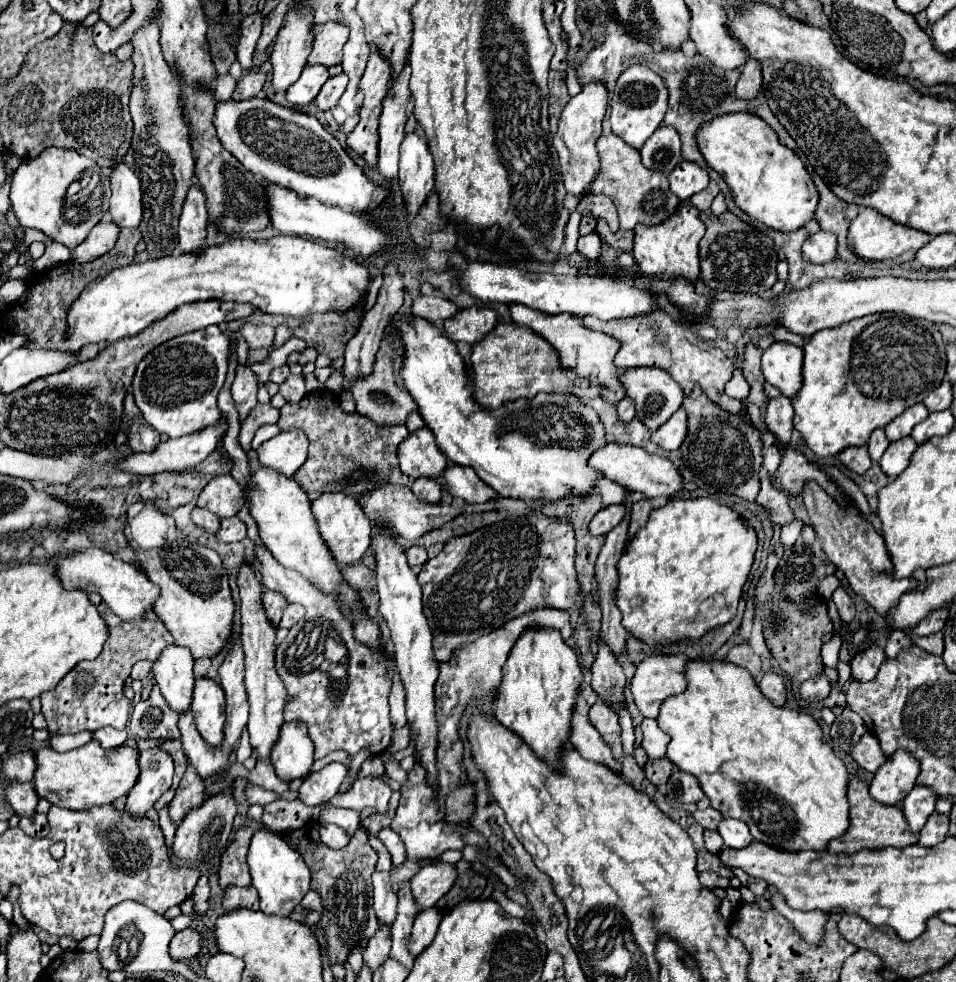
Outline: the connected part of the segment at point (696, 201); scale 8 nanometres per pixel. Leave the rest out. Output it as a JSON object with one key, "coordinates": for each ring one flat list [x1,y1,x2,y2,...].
{"coordinates":[[710,182,706,190,694,194,694,196,690,198,690,204,694,204,696,210,708,210,710,204,712,204,712,200,714,200,714,196,716,196,718,192,720,192,720,190,718,190,718,184,716,184,716,182]]}

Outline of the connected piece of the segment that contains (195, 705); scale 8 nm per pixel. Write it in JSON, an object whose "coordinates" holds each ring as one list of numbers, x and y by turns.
{"coordinates":[[198,678,190,710,208,746,220,746,224,740,224,706,224,690,214,680]]}

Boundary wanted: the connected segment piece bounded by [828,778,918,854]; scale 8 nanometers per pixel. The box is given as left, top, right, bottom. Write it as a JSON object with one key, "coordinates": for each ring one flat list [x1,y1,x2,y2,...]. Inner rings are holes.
{"coordinates":[[858,778,850,780,848,802,850,802,850,828,842,838,830,842,828,852,852,854,852,852,858,852,858,850,880,850,880,848,886,848,886,846,902,848,902,846,912,846,912,844,918,842,918,834,910,832,902,808,876,802,868,794,868,784,860,782],[890,812,892,812,892,816,890,816]]}

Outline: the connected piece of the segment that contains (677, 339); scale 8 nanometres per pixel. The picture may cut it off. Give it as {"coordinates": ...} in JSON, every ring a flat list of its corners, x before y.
{"coordinates":[[654,310,648,316,608,320,608,322,602,322,602,320,594,318,594,316,584,316,582,320,592,330,604,332,604,334,608,334,612,338,618,338,622,342,620,352,616,354,616,366,620,370,640,368,640,366,662,368,682,386,686,396,690,396,694,386,700,386,704,390,704,394,712,402,716,402,722,410,726,410,730,414,738,414,738,416,744,412,742,410,742,400,736,400,736,398,730,398,730,396,724,394,724,386,734,374,734,362,720,348,710,346,706,340,696,336,692,330,682,328,666,312]]}

